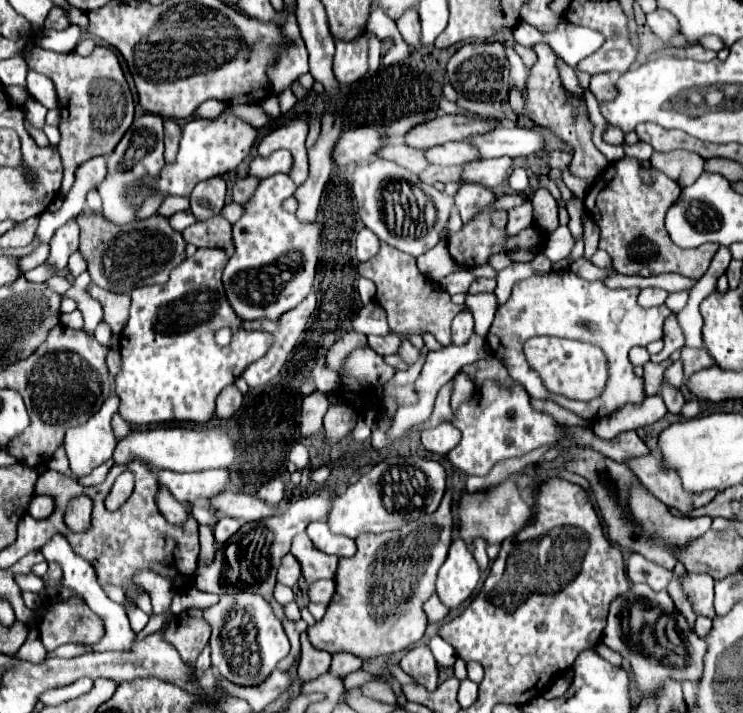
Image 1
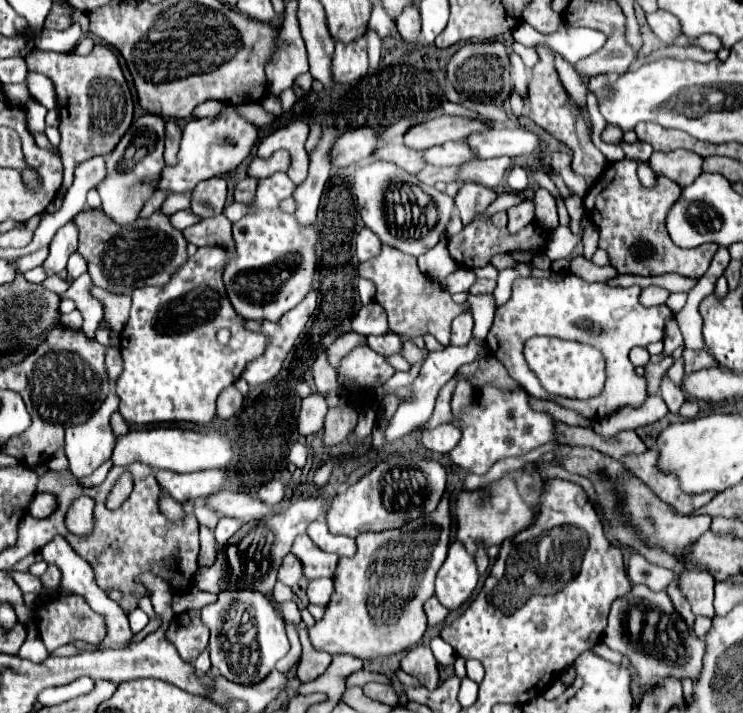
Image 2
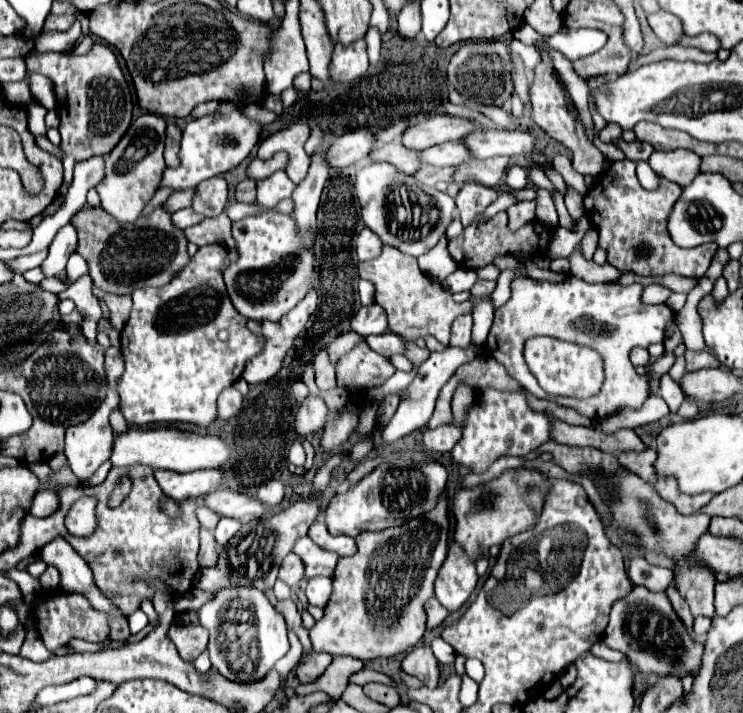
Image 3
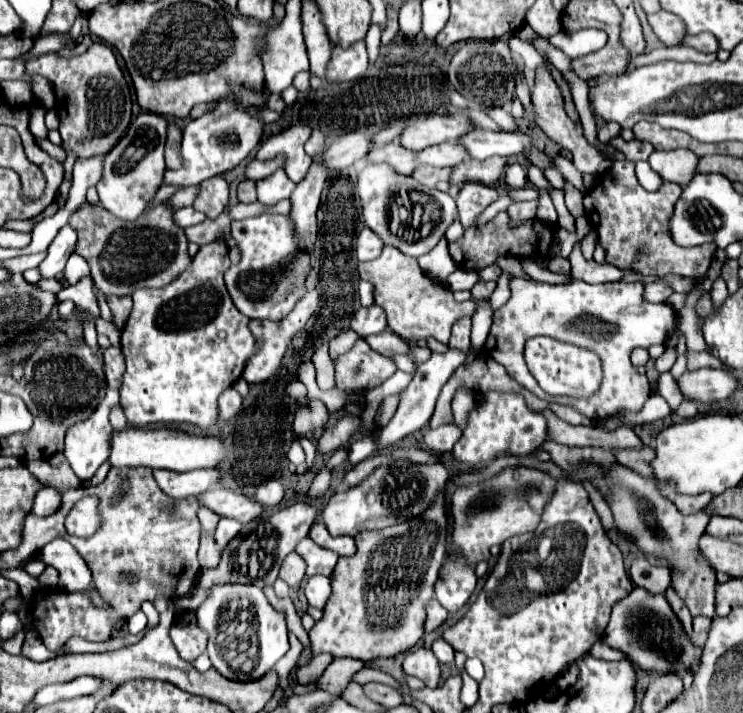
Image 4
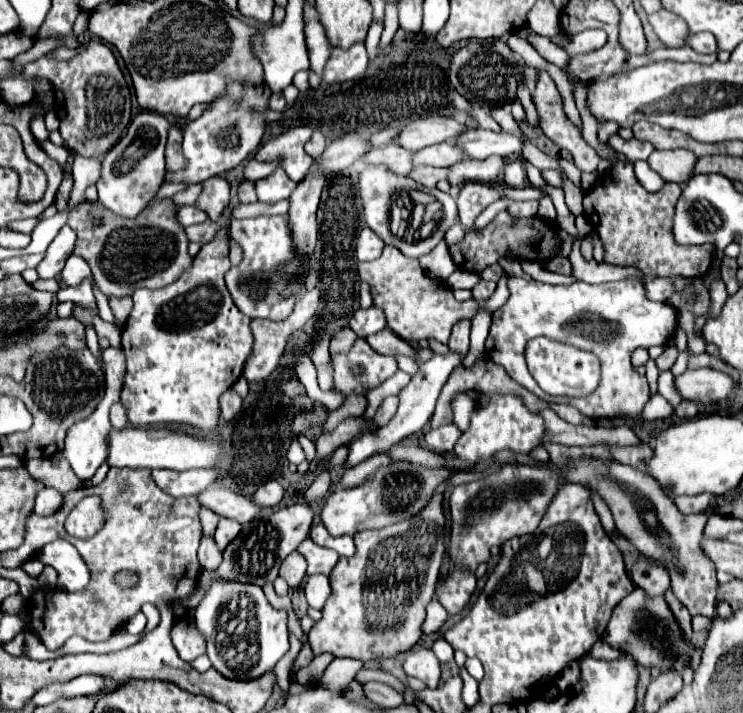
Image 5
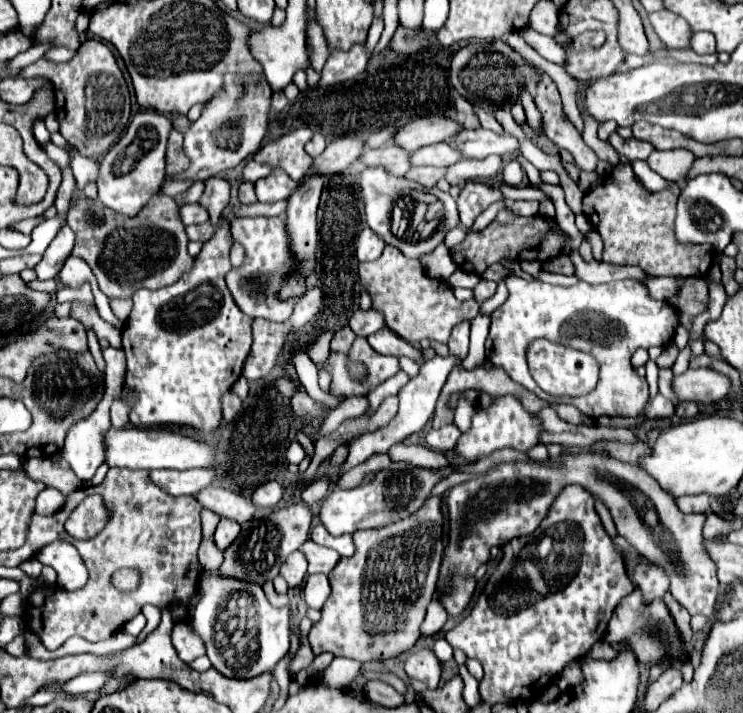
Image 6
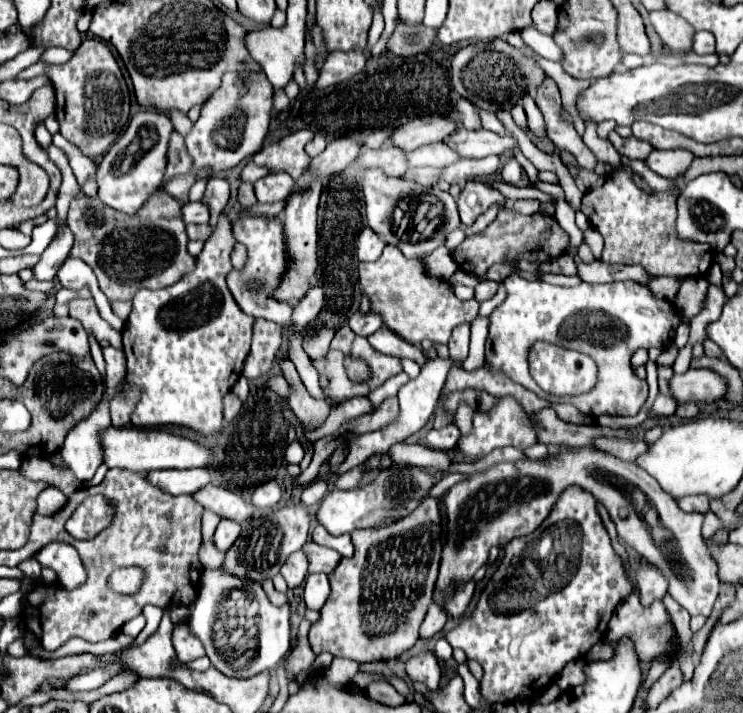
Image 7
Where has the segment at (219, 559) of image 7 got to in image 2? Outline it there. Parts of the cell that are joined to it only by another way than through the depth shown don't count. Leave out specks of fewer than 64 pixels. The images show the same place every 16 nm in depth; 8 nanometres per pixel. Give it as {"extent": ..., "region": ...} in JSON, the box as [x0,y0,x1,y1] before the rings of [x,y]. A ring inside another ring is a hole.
{"extent":[198,528,219,566],"region":[[[200,528],[200,550],[198,561],[201,566],[211,566],[215,560],[219,549],[214,538],[213,531],[208,528]]]}

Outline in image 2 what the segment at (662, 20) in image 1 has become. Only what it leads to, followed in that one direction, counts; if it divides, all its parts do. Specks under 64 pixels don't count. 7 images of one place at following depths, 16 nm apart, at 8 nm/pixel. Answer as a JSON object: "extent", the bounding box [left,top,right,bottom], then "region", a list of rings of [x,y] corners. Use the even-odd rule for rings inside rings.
{"extent":[648,10,680,46],"region":[[[666,10],[648,14],[648,24],[650,24],[652,32],[668,46],[680,36],[680,20],[676,20],[676,16]]]}

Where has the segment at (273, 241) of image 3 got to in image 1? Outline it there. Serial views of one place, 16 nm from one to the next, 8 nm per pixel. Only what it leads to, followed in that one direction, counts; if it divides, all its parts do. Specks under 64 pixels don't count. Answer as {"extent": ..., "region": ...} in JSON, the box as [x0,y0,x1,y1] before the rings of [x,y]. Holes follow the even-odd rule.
{"extent":[224,174,318,320],"region":[[[274,174],[260,180],[254,198],[246,204],[246,214],[232,224],[236,252],[224,268],[224,288],[228,302],[242,320],[276,320],[294,308],[312,290],[318,262],[318,224],[300,224],[294,214],[282,210],[282,200],[290,198],[296,184],[288,174]]]}

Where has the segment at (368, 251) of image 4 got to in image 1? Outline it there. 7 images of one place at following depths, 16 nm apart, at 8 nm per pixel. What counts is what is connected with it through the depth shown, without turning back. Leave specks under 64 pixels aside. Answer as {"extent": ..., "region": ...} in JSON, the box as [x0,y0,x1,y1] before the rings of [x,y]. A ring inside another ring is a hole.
{"extent":[356,228,380,262],"region":[[[362,228],[356,237],[356,256],[360,262],[370,260],[372,256],[376,256],[380,250],[380,240],[372,234],[372,230]]]}

